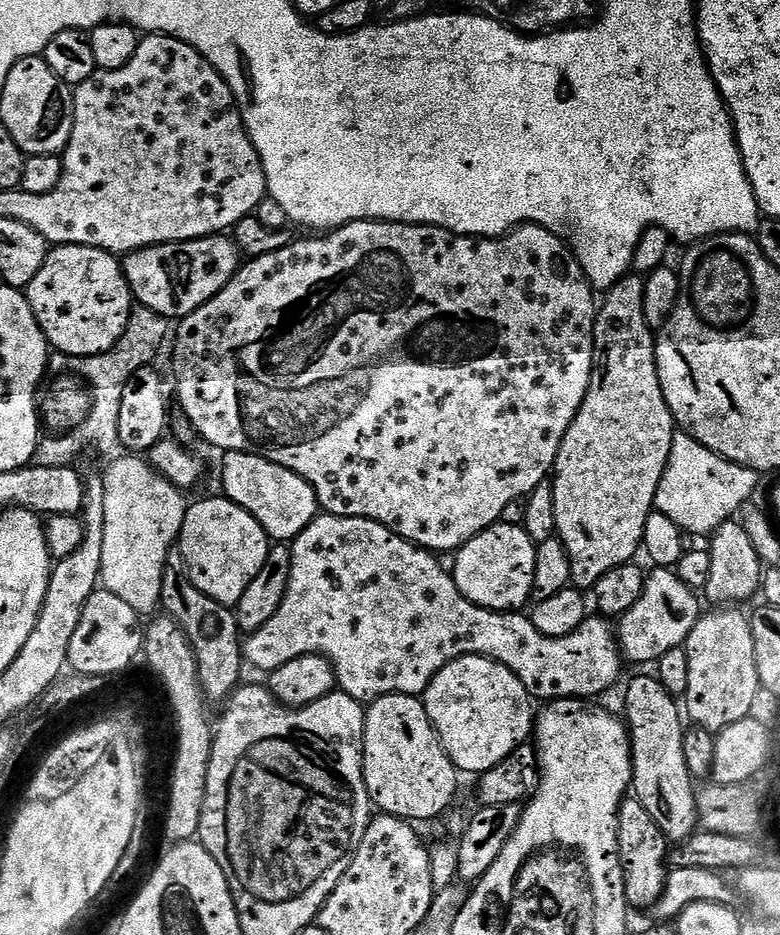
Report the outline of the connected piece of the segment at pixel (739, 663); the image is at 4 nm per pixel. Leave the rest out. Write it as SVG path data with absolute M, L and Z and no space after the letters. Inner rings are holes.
M716 606L711 609L713 612L705 611L682 645L688 656L688 677L682 704L686 709L687 719L692 719L698 727L705 728L709 734L718 733L739 720L749 719L753 715L752 703L755 702L756 695L761 695L762 692L754 658L752 625L749 617L743 616L736 608L739 607Z

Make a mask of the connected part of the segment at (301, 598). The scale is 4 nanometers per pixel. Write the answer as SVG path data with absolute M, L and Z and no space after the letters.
M320 514L301 530L296 539L291 541L290 547L292 549L292 561L290 562L290 582L288 583L286 594L282 598L274 618L270 618L270 622L266 622L259 630L251 633L242 644L242 655L245 661L249 665L253 664L254 667L261 668L264 674L270 674L278 666L282 666L299 656L309 654L324 656L332 664L332 668L336 672L336 683L339 691L361 702L371 702L383 696L392 696L396 692L403 696L420 696L427 690L428 683L432 681L433 676L460 656L485 656L491 660L497 660L497 662L509 668L519 678L522 686L526 686L529 696L540 702L592 698L588 696L596 696L599 692L606 691L620 676L622 653L618 647L617 637L614 635L613 625L611 628L608 625L611 623L607 619L595 618L596 620L592 620L592 618L588 618L570 634L565 636L544 636L533 626L531 619L519 611L491 612L488 608L470 603L458 590L452 574L442 574L433 553L426 548L420 548L416 544L411 544L410 541L402 539L401 536L394 534L386 526L382 526L373 520L354 518L353 516Z

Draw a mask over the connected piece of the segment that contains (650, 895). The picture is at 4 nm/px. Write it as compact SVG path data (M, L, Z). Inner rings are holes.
M625 798L616 811L616 831L614 845L620 853L622 865L622 887L624 899L636 908L651 909L661 893L664 892L666 879L666 855L670 841L664 831L646 814L646 808L635 798Z

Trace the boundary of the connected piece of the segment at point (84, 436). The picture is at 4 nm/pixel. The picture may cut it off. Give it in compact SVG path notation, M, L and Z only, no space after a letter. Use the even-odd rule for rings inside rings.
M133 307L126 330L119 342L109 352L103 352L97 356L66 356L58 354L58 368L72 368L78 372L84 372L88 378L94 378L96 386L96 409L94 409L94 394L88 394L88 406L91 418L76 427L72 433L65 436L55 434L41 437L40 446L36 448L32 464L38 467L64 467L75 465L76 460L86 452L94 454L98 452L114 451L119 445L118 417L122 406L122 390L130 378L139 368L149 367L153 363L156 351L160 343L170 336L170 324L163 316L154 314L154 310Z

